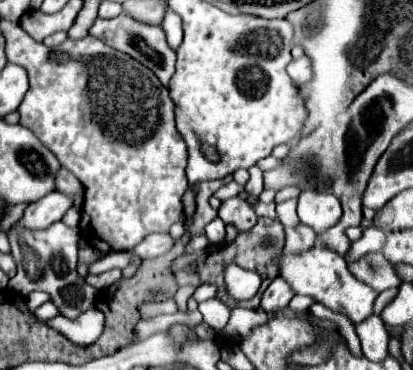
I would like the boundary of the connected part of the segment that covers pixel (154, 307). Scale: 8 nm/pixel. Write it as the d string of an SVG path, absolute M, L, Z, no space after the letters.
M166 299L166 301L146 301L140 305L138 313L142 319L152 319L160 313L176 313L178 307L174 303L174 299Z

